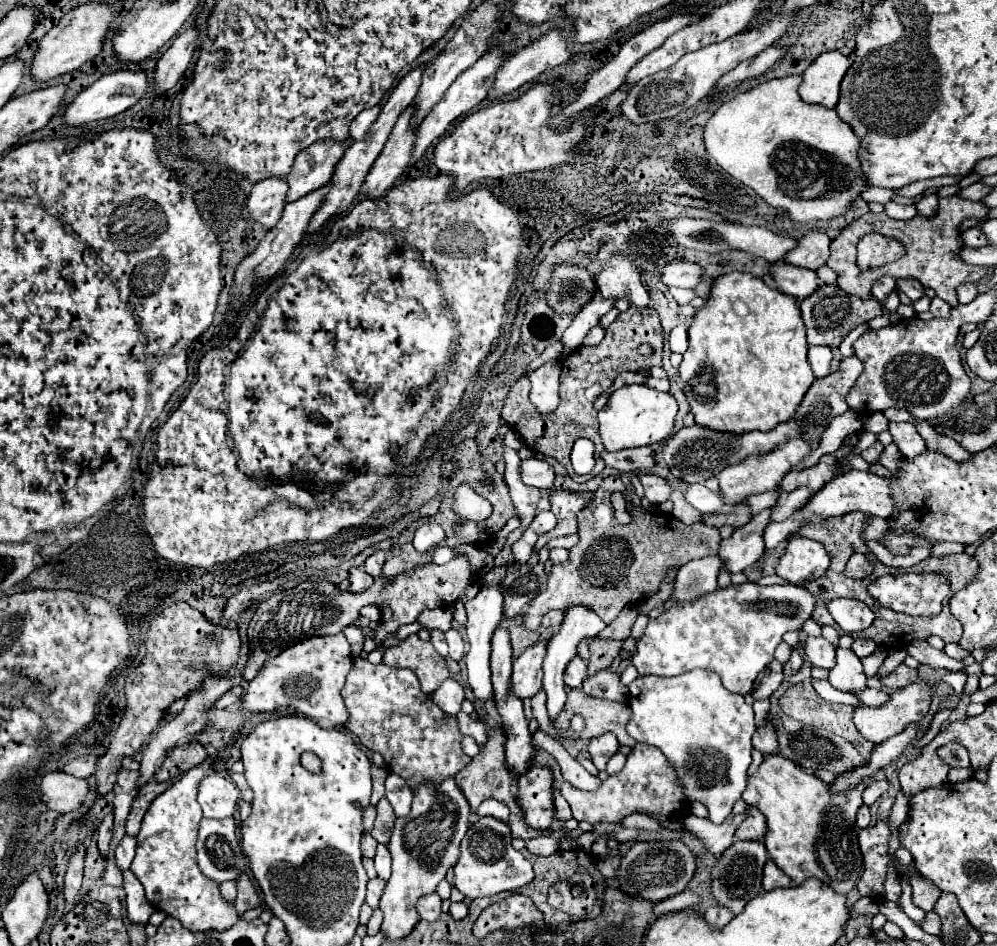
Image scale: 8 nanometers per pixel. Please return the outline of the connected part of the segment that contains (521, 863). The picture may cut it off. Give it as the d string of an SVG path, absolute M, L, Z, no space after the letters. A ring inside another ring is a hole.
M480 817L480 821L472 823L460 851L462 855L454 865L454 887L470 899L514 891L534 879L532 863L512 847L510 825L496 817Z

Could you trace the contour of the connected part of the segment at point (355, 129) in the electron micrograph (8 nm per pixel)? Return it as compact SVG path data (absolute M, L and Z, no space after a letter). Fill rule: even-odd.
M372 107L372 109L368 109L368 111L362 111L362 113L354 119L354 125L352 125L352 129L350 129L350 135L352 135L354 139L360 139L360 137L362 137L362 131L366 133L366 131L372 127L374 121L376 121L376 107Z

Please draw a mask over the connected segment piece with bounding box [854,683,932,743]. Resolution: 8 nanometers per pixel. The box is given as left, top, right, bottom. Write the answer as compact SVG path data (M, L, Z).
M912 683L908 687L894 691L894 695L890 697L890 701L884 707L858 707L858 709L854 709L854 723L864 739L868 739L872 743L882 743L882 741L890 739L894 733L900 733L908 723L920 721L930 709L930 695L932 695L932 689L928 685Z

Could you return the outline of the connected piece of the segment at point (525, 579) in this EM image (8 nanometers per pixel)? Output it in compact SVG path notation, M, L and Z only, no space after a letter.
M528 563L510 565L502 581L504 617L508 619L518 617L524 611L524 607L546 589L546 579L548 577L542 565L534 567L530 567Z

